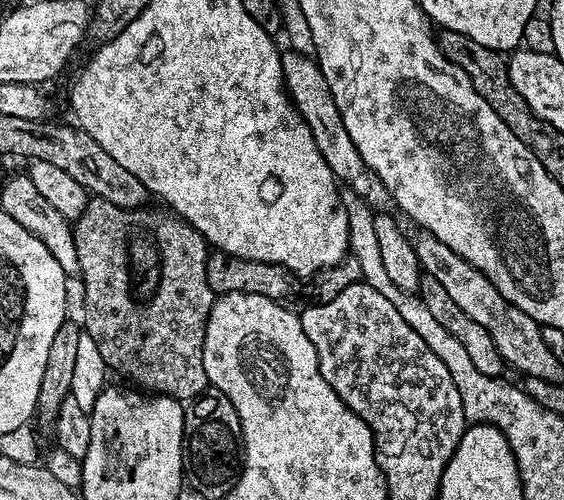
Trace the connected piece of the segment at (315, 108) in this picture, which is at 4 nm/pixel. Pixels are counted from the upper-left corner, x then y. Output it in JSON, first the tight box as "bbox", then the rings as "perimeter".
{"bbox":[282,52,389,208],"perimeter":[[[295,52],[285,53],[282,57],[282,72],[284,73],[284,89],[288,91],[289,98],[296,105],[296,110],[308,121],[310,132],[318,144],[318,152],[326,160],[330,172],[347,189],[358,192],[369,206],[384,208],[389,205],[388,190],[378,180],[378,176],[358,156],[358,148],[354,148],[354,140],[350,140],[350,132],[342,124],[342,116],[338,112],[338,104],[334,104],[334,96],[330,96],[330,88],[322,76],[320,66],[315,57]]]}

